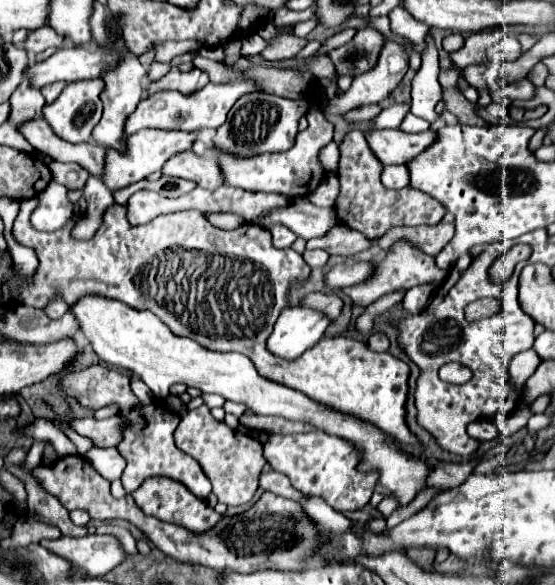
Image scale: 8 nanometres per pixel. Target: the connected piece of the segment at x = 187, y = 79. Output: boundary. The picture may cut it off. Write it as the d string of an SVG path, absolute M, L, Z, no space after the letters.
M173 68L161 80L151 82L147 88L147 94L155 94L155 92L163 92L163 90L177 90L183 94L193 94L199 88L203 88L205 84L207 84L207 74L201 72L199 68L195 68L191 72L179 72L177 68Z

